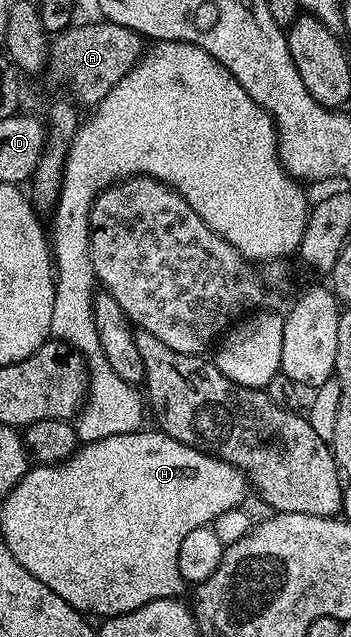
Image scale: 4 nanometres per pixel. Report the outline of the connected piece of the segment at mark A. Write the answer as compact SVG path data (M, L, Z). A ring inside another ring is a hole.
M97 20L97 25L80 25L69 27L59 34L58 41L68 52L68 77L72 80L75 100L81 106L95 107L145 56L140 34L126 27L116 25L114 21Z

